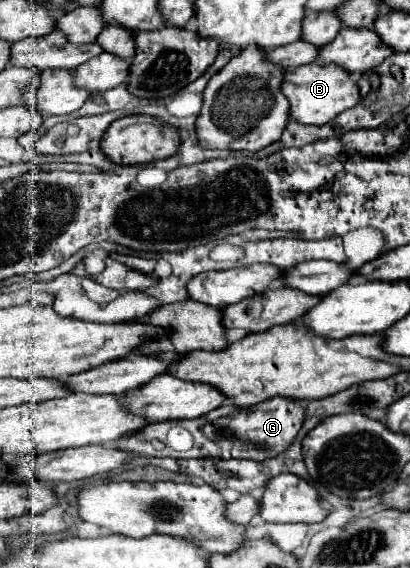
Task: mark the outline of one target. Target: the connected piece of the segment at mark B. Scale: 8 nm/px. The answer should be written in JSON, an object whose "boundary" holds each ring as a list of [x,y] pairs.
{"boundary":[[[317,62],[299,66],[297,70],[287,70],[283,74],[281,92],[291,104],[289,118],[299,124],[313,124],[313,126],[331,122],[335,116],[339,116],[347,108],[355,106],[355,102],[359,102],[359,88],[349,78],[349,74],[343,74],[339,66],[319,66]]]}

